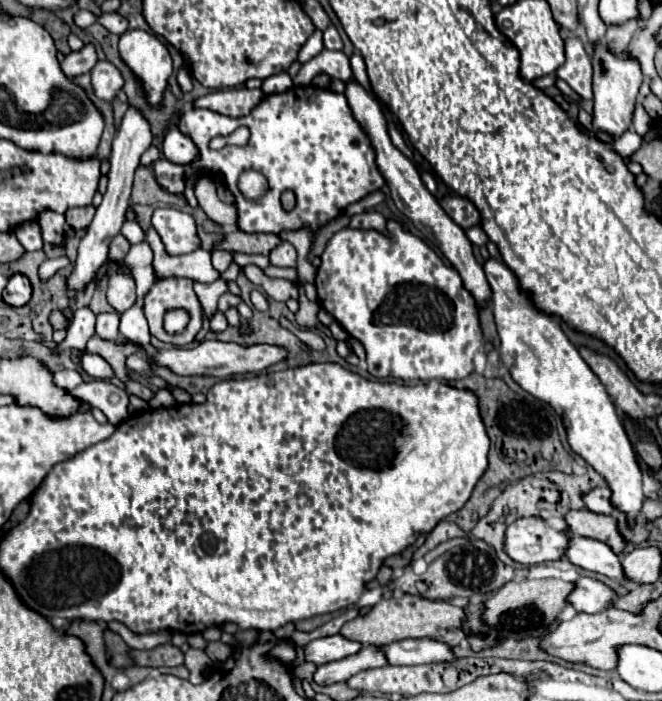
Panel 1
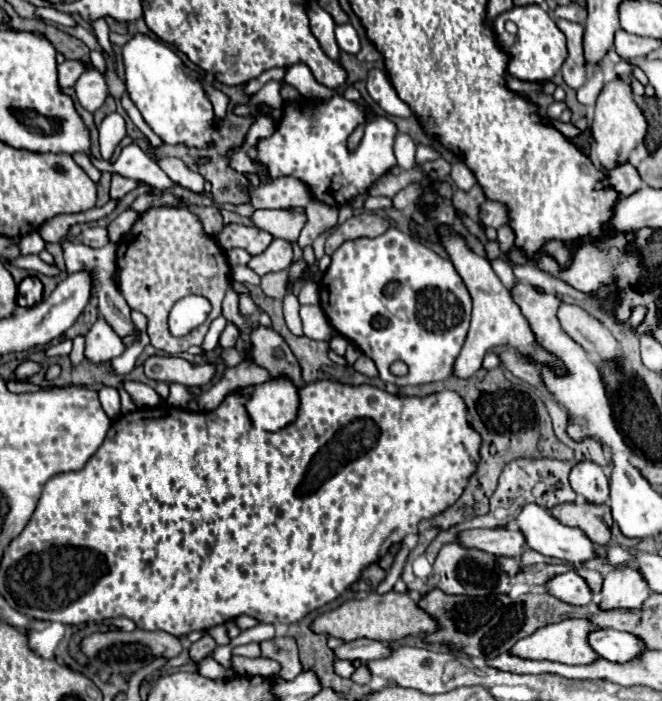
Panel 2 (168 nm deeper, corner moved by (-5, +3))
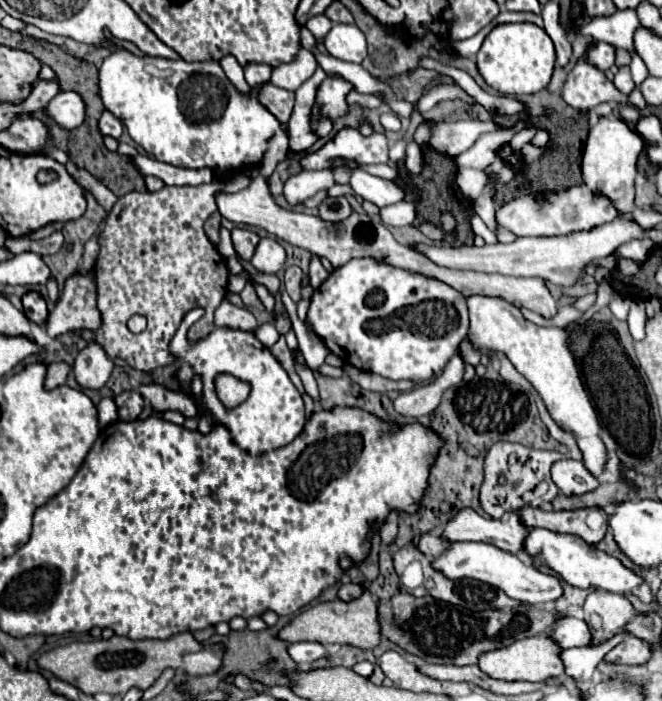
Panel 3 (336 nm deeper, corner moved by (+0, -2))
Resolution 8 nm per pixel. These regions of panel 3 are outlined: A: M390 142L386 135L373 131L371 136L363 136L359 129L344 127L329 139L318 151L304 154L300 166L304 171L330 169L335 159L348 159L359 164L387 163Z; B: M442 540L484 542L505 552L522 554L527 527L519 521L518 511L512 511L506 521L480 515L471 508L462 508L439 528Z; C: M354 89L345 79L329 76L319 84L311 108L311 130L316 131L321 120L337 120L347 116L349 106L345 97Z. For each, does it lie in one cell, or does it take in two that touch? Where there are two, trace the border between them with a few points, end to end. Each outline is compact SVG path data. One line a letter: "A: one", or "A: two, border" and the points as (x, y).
A: one
B: one
C: one

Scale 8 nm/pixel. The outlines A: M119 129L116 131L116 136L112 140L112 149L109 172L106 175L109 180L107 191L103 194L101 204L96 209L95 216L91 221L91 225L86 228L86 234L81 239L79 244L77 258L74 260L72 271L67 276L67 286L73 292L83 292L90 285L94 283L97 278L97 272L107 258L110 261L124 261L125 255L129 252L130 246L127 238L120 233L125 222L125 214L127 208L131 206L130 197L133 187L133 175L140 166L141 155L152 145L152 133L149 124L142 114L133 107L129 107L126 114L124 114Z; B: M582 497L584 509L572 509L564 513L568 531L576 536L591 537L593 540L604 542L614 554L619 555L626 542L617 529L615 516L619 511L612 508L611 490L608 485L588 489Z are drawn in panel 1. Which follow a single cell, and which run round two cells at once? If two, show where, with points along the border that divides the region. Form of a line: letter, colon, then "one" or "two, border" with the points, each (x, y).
A: two, border (119, 233), (108, 244), (108, 257)
B: two, border (584, 509), (599, 513), (614, 516)

